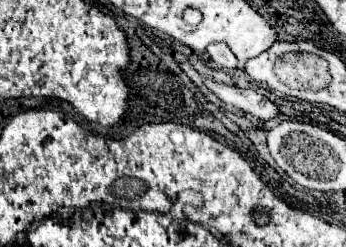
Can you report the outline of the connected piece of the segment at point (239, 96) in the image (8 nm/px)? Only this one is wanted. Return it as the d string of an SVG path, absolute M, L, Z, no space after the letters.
M204 78L204 84L224 104L240 108L242 112L248 112L260 120L270 120L270 118L278 116L276 104L272 104L266 96L262 96L254 90L244 90L244 88L236 88L230 84L222 84L222 82L216 82L212 78Z

